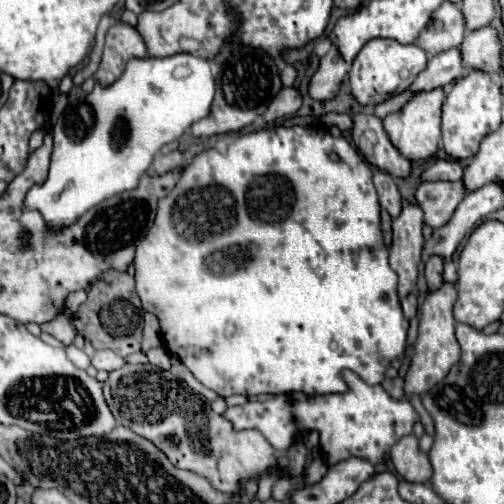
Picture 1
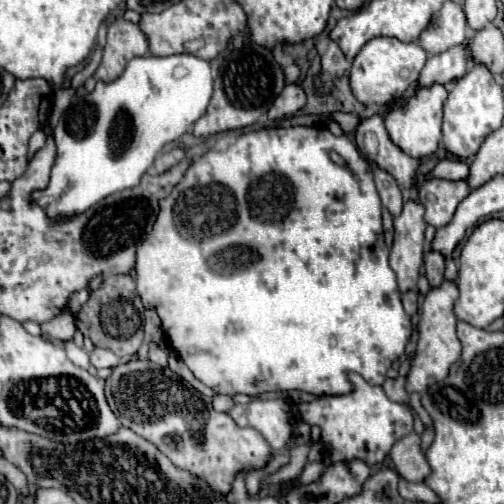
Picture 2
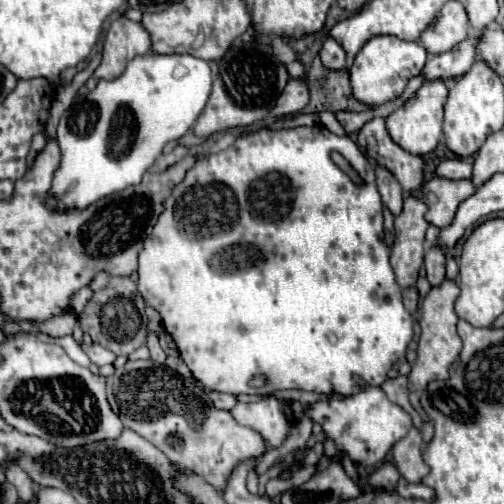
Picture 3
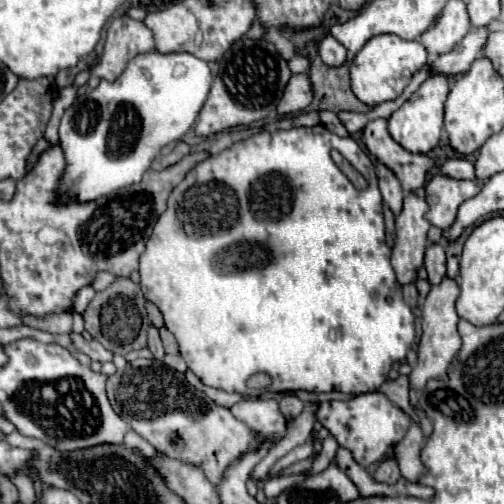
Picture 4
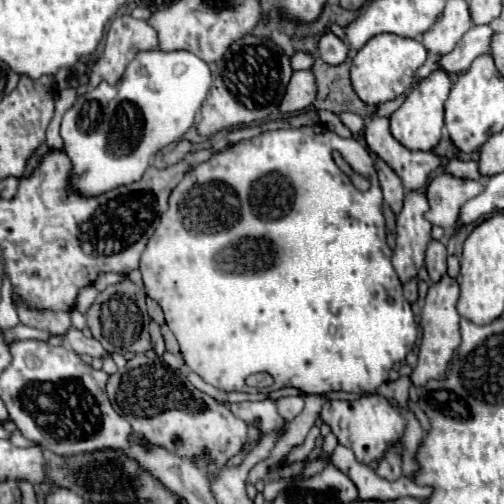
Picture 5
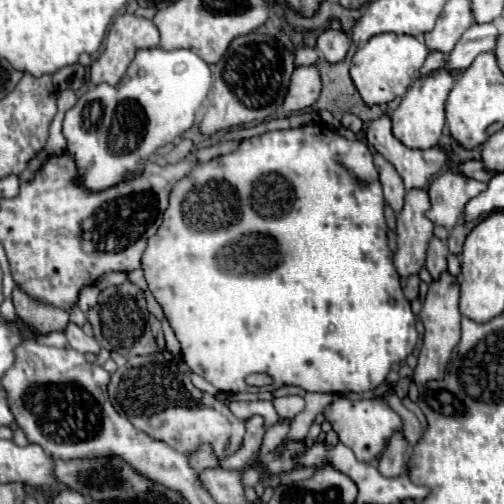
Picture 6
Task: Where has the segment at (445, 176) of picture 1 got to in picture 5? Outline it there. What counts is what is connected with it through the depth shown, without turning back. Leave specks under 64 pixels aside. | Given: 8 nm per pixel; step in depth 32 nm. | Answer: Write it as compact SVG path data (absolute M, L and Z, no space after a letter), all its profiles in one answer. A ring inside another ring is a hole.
M448 160L446 168L444 168L448 174L456 176L456 178L470 178L470 180L480 180L482 182L482 176L478 174L478 164L476 162L464 162L464 160Z

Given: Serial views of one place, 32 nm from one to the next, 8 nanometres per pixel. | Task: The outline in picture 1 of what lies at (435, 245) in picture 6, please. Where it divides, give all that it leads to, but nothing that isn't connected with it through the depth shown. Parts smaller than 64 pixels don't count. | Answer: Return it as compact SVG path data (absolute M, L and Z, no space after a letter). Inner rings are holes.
M432 256L426 262L424 276L428 282L428 292L436 292L444 284L444 280L442 280L442 258L440 256Z

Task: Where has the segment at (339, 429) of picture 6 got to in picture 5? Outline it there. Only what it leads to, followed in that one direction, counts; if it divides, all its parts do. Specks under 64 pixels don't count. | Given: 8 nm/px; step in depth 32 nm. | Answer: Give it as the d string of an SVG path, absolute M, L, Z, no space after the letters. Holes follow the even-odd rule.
M378 394L360 396L358 400L352 400L352 402L348 400L326 402L320 410L320 418L324 424L330 426L338 442L354 452L360 464L372 464L374 460L380 460L394 442L402 440L406 430L406 418L394 408L390 400Z

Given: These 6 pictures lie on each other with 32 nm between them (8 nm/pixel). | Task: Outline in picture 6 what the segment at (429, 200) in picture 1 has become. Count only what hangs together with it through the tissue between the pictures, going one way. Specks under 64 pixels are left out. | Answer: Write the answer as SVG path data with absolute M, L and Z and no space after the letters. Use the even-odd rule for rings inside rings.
M446 170L444 174L436 176L428 188L432 204L432 208L426 212L428 220L438 226L444 226L446 230L452 230L460 220L466 202L478 196L484 188L486 188L484 182Z

